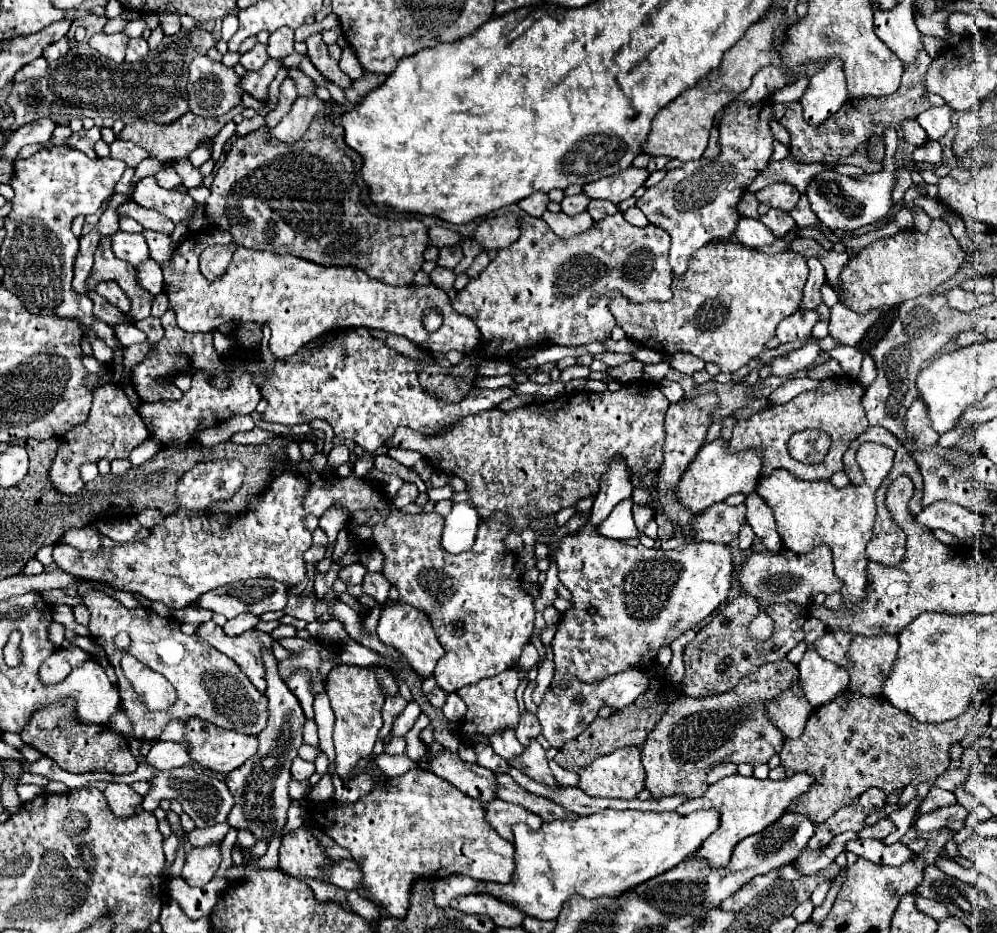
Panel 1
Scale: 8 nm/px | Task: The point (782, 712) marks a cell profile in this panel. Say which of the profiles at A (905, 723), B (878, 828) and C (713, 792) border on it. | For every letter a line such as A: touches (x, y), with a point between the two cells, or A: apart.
A: touches (804, 727)
B: apart
C: apart

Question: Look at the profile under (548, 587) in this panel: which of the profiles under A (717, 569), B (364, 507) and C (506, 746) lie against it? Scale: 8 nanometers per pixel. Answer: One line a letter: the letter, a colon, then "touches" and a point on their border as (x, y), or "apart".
A: touches (557, 568)
B: touches (534, 605)
C: apart

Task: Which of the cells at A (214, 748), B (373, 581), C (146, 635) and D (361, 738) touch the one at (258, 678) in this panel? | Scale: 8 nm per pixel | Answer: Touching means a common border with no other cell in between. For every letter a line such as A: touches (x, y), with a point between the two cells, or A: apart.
A: apart
B: apart
C: touches (232, 661)
D: apart

